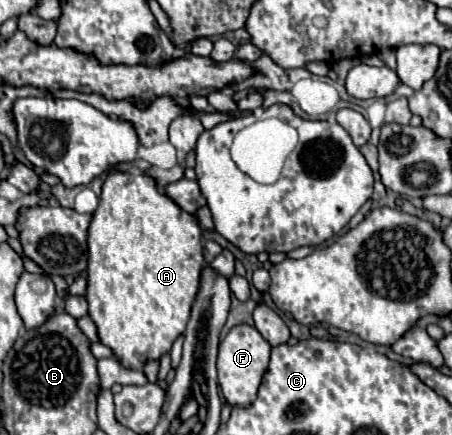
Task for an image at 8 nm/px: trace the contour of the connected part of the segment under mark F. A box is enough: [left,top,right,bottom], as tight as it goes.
[217,326,271,408]

